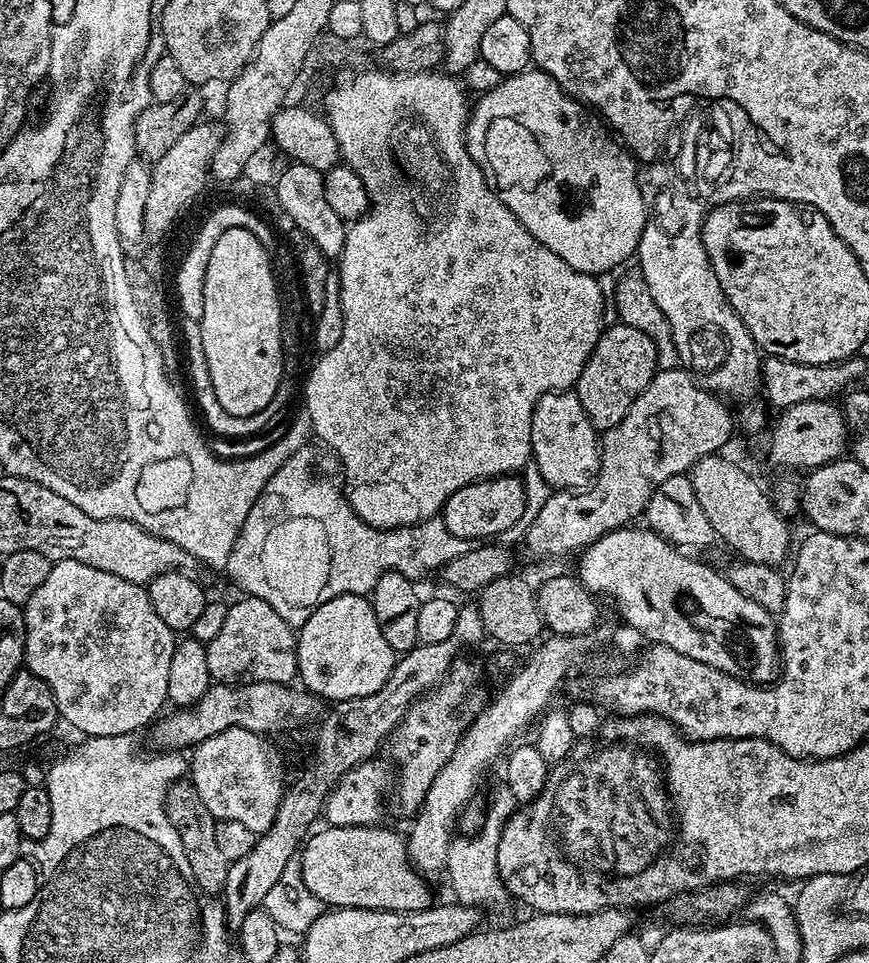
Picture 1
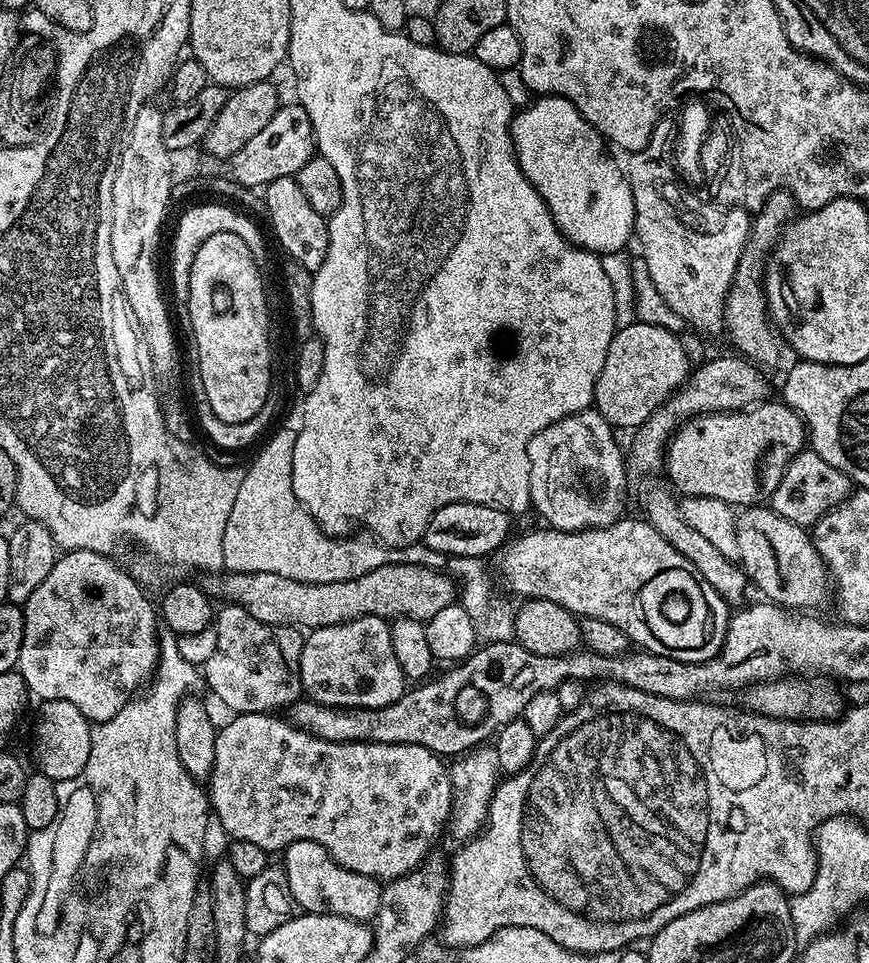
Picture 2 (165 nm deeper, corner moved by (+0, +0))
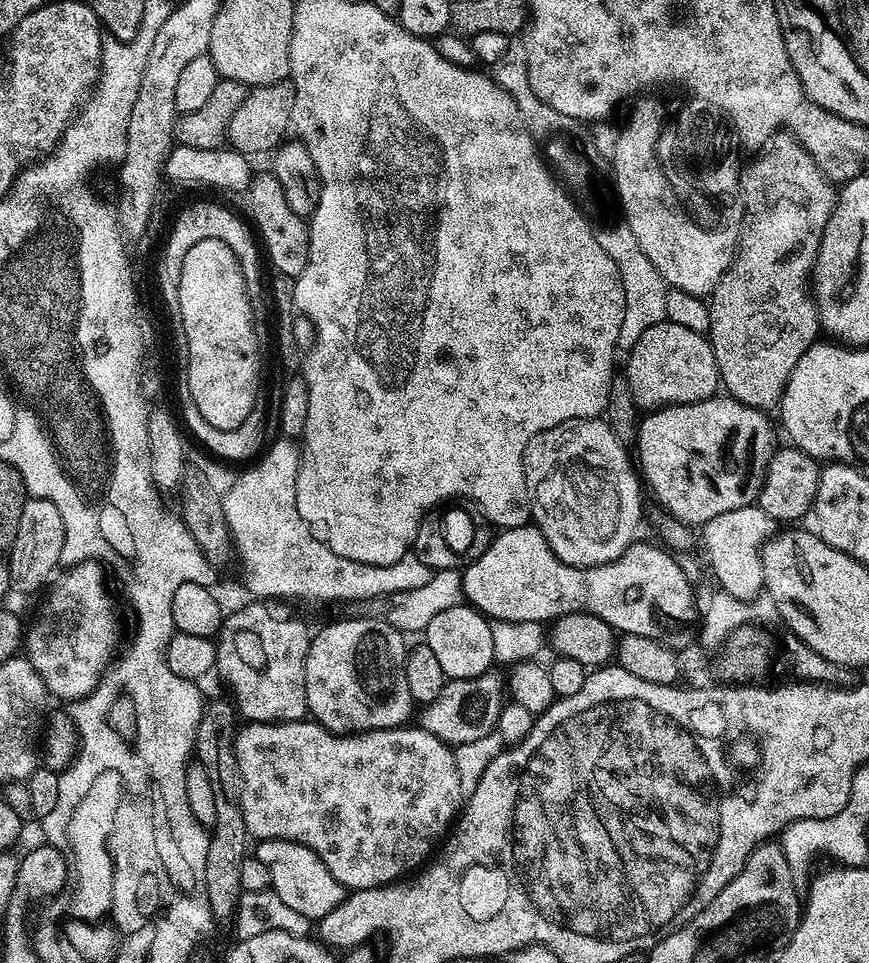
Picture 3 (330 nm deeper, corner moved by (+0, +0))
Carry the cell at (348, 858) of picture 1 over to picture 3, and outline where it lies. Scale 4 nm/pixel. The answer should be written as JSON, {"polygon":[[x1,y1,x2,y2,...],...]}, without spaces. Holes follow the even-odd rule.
{"polygon":[[262,840,255,845,254,857,270,870,271,889,276,892,282,902,290,906,297,914,305,915,312,922,318,922,334,906,344,901,346,889,344,885,326,870,326,862,314,854,297,840]]}

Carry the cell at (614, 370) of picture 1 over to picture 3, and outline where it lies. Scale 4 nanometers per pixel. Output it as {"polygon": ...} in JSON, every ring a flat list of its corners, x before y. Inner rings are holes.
{"polygon":[[669,318,650,326,627,356,628,384,641,409,655,410,669,404,702,402,721,391,718,362,714,362,714,350,707,335,688,330]]}

